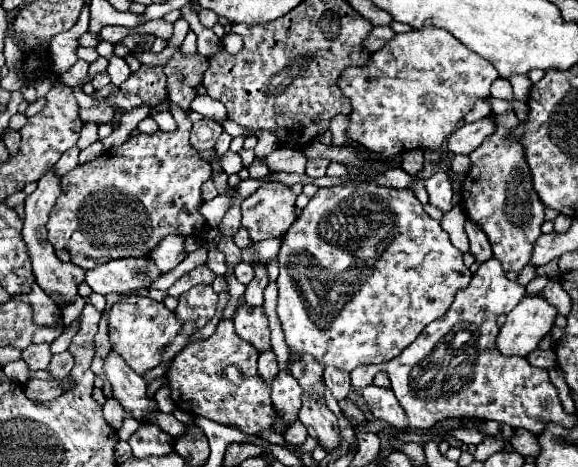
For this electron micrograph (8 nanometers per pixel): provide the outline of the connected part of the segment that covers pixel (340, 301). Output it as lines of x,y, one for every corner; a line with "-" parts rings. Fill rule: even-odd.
343,183
343,185
319,189
311,197
307,207
301,211
301,215
295,219
291,229
285,233
285,237
281,241
281,249
279,249
279,277
277,277
279,305
277,305
277,315
279,315
279,321
283,325
285,341
287,341
287,347
289,347
289,367
281,369
275,377
275,381
271,383
273,407
285,417
285,421
289,425
293,425
297,421
301,397
299,397
299,383
295,381
295,377
291,377
291,365
299,357
303,357
303,353
313,355
323,367
337,367
337,369
347,371
347,373
351,373
355,367
361,367
361,365
379,365
379,363
391,361
407,345
411,345
431,321
435,321
435,319
439,319
447,313
449,305
453,303
455,293
459,289
467,287
469,281
471,281
471,271
469,271
469,267
465,267
461,251
451,245
449,235
443,231
443,227
423,211
423,205
419,203
419,199
415,197
415,193
411,189
379,187
375,183

